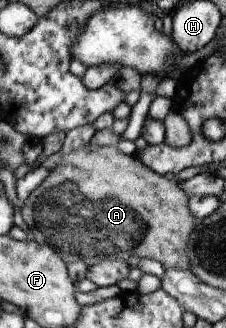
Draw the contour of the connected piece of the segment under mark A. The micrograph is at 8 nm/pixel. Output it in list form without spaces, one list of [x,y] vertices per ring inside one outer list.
[[[85,143],[48,171],[19,212],[33,240],[61,255],[65,264],[81,261],[91,266],[103,259],[127,262],[134,256],[155,260],[163,270],[189,270],[185,245],[197,220],[189,213],[187,199],[179,183],[154,173],[133,154],[125,155],[116,146],[91,151]]]

